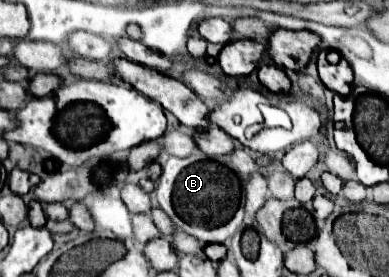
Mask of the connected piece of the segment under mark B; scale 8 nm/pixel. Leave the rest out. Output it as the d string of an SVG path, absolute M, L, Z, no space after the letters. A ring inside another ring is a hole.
M195 153L185 159L169 157L157 181L155 197L159 207L171 217L177 229L197 237L205 245L225 243L229 237L235 235L235 231L243 223L241 211L237 211L241 205L241 183L237 175L229 167L209 157L203 157L201 153ZM179 209L203 209L203 211L179 211Z

